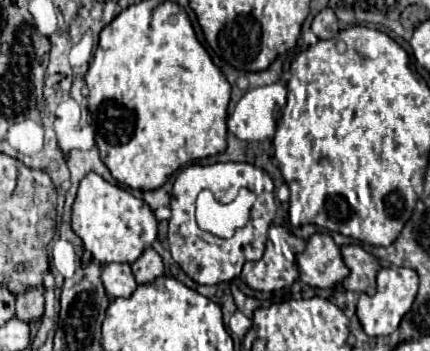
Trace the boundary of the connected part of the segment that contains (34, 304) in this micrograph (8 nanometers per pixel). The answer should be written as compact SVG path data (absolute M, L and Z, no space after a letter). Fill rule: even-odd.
M29 287L17 295L17 317L33 321L43 315L43 287Z

